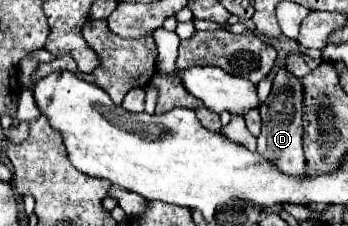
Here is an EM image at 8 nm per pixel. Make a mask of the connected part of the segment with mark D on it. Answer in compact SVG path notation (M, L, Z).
M281 66L273 78L273 88L265 104L259 108L263 118L263 128L257 138L257 150L271 158L285 174L305 174L303 156L303 84L291 74L287 66Z

